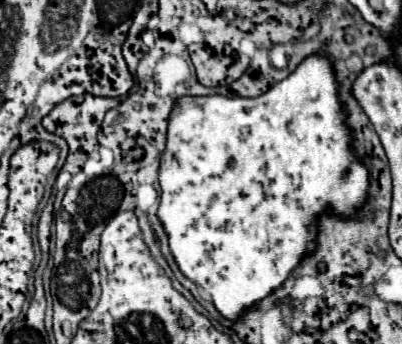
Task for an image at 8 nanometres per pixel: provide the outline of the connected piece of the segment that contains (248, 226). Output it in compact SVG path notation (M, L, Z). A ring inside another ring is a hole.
M309 54L293 74L289 74L285 80L273 84L265 94L259 98L233 98L233 96L185 96L179 98L171 118L169 118L169 130L167 130L167 148L165 158L161 154L161 168L159 168L159 182L161 182L161 202L159 202L159 220L169 236L169 248L171 254L179 266L179 270L195 284L203 286L211 296L217 312L237 322L243 318L243 314L263 298L267 298L271 292L283 286L283 282L291 276L291 272L301 264L303 258L315 254L317 250L317 220L321 214L329 212L341 218L355 218L357 210L365 206L367 190L369 190L369 170L365 164L357 158L353 152L353 134L347 132L349 126L345 126L345 108L341 106L337 98L337 78L333 74L333 66L325 54Z

